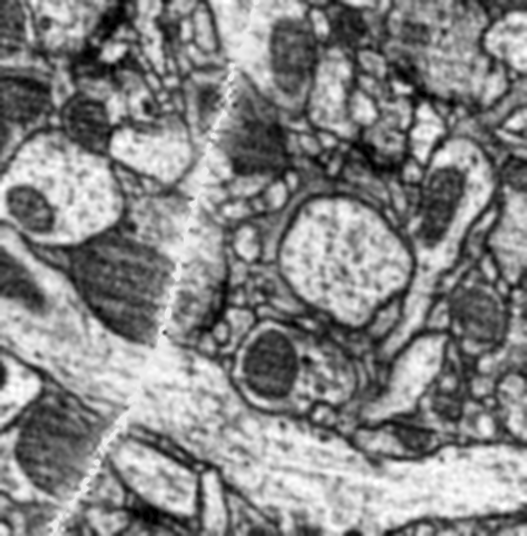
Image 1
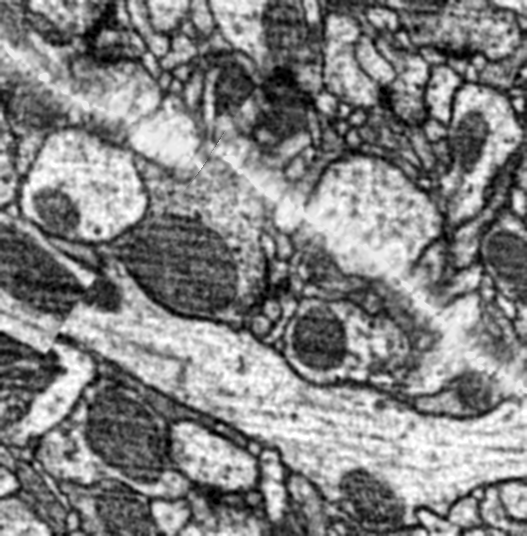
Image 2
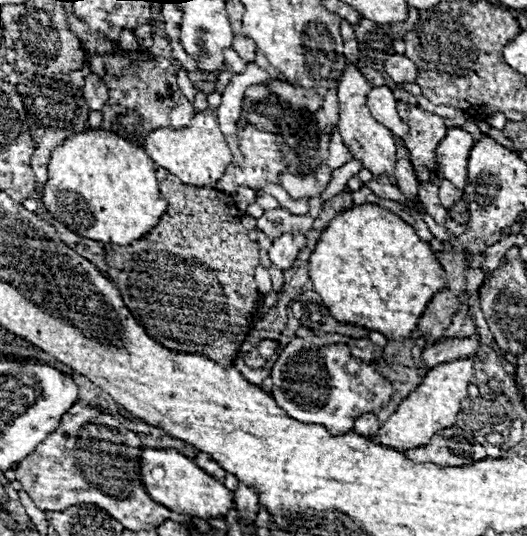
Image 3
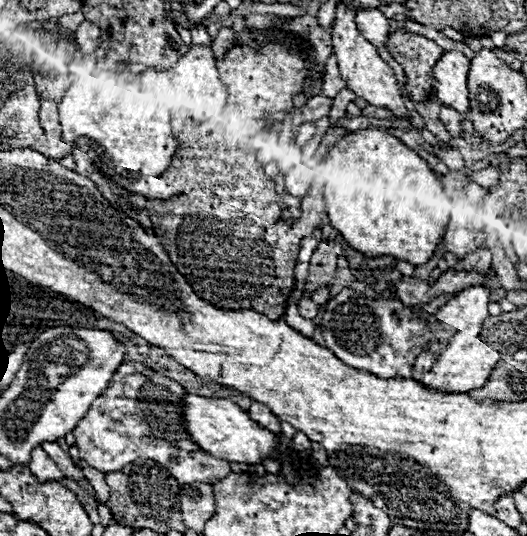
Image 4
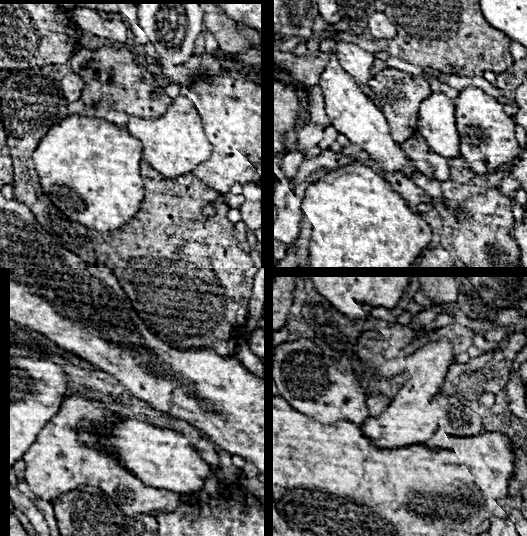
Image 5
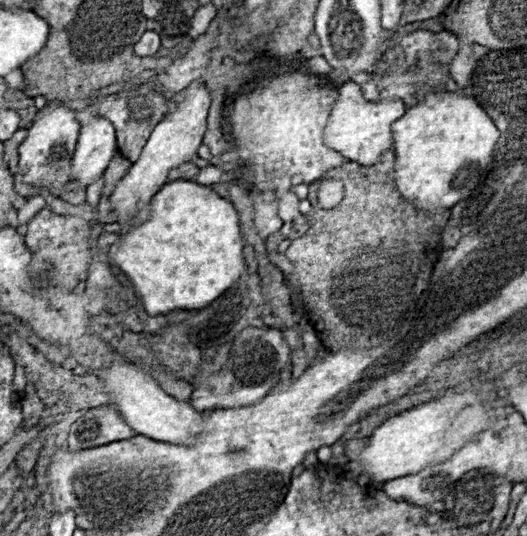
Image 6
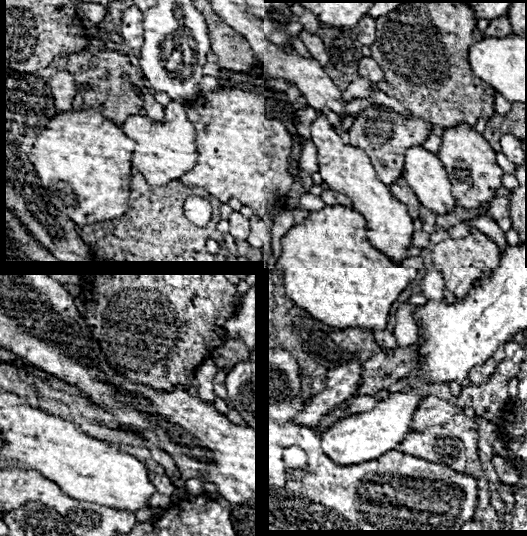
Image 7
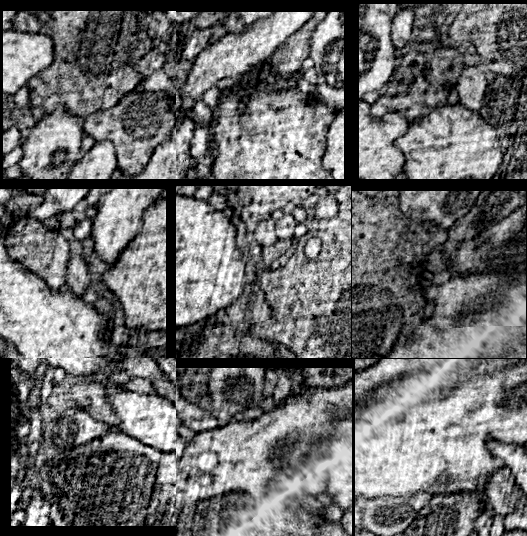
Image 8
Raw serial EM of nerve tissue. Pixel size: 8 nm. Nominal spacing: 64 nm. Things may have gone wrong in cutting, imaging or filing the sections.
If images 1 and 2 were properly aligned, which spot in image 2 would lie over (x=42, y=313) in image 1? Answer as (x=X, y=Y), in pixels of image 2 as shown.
(x=96, y=294)

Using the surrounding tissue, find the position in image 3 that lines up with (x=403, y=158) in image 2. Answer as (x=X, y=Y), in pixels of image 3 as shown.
(x=415, y=213)

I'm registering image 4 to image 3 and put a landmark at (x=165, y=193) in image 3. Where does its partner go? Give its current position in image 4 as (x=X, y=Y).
(x=179, y=131)

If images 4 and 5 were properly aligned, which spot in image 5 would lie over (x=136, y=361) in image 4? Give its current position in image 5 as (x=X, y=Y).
(x=87, y=390)

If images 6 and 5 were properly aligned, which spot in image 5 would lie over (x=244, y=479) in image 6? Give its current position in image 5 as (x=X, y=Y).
(x=318, y=492)

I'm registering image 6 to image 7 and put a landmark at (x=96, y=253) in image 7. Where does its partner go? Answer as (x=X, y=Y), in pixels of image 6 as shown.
(x=433, y=233)

